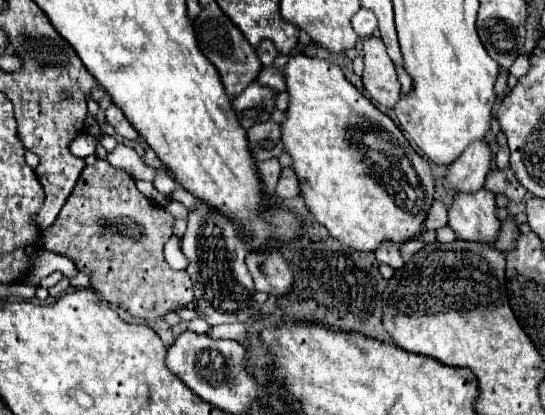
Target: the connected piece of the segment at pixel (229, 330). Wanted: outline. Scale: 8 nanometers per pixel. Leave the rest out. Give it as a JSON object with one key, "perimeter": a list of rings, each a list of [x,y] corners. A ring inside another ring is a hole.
{"perimeter":[[[220,324],[220,326],[212,326],[210,332],[206,334],[210,338],[230,338],[230,340],[244,344],[246,332],[248,332],[248,324]]]}

